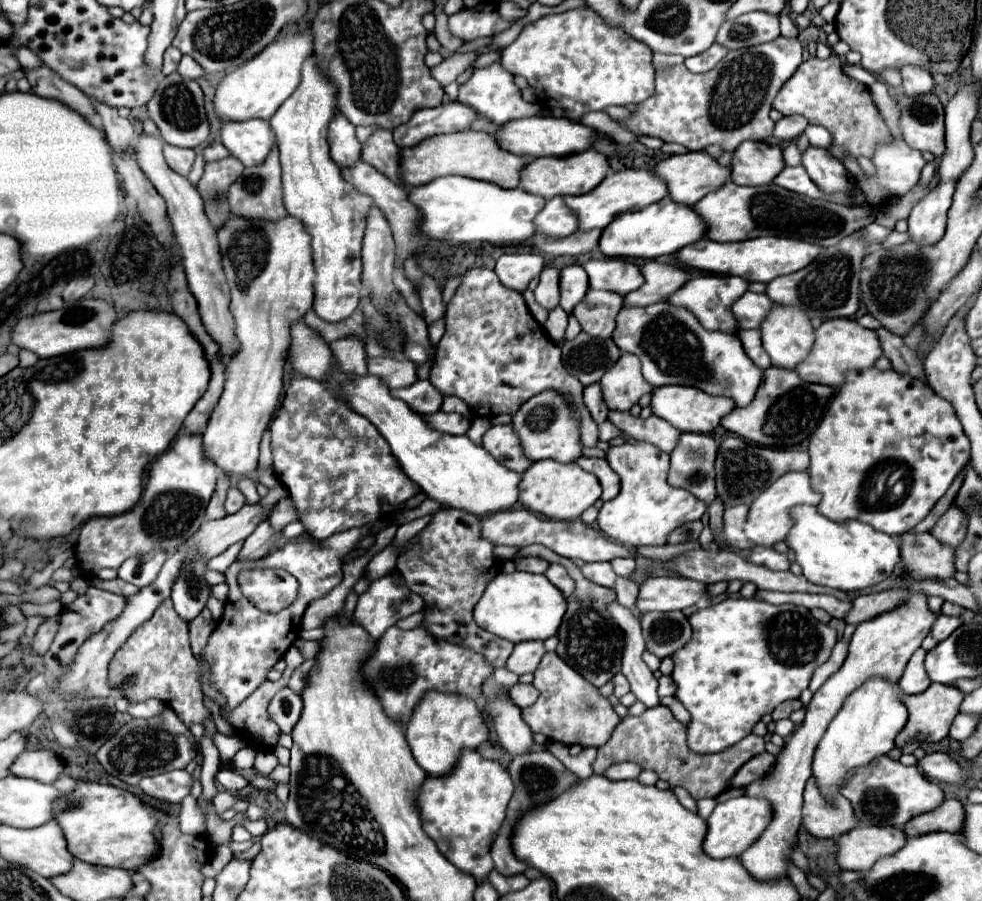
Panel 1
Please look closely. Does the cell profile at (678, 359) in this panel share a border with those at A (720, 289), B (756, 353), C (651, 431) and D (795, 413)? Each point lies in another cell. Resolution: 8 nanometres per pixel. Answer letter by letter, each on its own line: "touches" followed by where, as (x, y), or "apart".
A: touches (699, 320)
B: touches (747, 354)
C: apart
D: touches (755, 393)

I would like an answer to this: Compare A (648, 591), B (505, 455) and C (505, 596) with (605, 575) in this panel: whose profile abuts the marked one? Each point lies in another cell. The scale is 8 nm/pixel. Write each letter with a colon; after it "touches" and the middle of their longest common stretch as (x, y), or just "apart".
A: apart
B: apart
C: apart

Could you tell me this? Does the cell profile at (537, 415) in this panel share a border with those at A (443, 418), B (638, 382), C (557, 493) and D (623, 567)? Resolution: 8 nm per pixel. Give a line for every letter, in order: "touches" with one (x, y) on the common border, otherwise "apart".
A: apart
B: apart
C: touches (554, 460)
D: apart

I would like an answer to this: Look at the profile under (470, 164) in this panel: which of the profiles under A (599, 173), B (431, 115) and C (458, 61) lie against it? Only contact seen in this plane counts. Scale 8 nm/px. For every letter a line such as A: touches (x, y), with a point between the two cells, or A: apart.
A: touches (522, 170)
B: touches (434, 136)
C: apart

